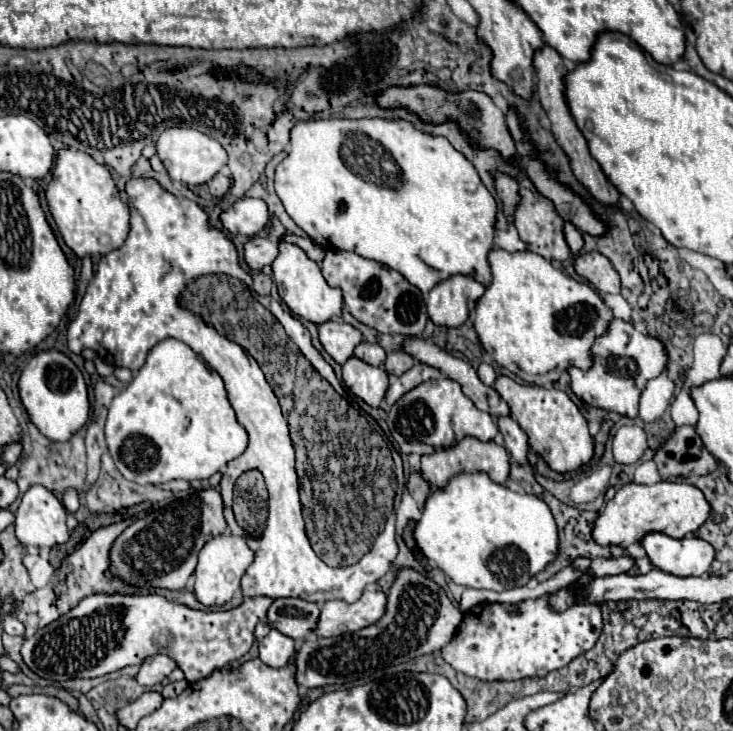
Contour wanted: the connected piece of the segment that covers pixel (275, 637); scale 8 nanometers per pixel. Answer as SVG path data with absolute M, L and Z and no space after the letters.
M270 630L260 642L260 660L270 668L284 668L296 652L296 642L278 630Z

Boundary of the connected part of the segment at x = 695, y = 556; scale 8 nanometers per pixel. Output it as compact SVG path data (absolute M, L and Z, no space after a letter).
M654 532L646 534L642 546L656 568L684 578L706 574L714 560L714 548L696 536L676 540Z

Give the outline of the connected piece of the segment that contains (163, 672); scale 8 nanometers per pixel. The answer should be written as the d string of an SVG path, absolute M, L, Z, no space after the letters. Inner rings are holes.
M164 654L150 656L140 664L140 672L136 674L136 682L148 688L152 684L162 682L162 678L166 678L174 668L176 668L174 662L170 662L170 658L166 658Z

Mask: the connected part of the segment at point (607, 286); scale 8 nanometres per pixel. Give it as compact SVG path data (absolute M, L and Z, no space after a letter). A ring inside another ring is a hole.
M598 252L580 254L574 260L574 270L586 278L598 292L620 294L620 278L610 260Z

